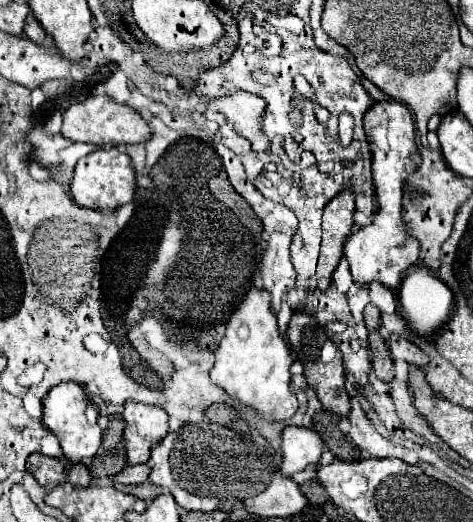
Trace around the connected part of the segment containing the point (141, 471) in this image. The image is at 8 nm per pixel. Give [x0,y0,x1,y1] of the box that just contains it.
[111,464,151,484]

